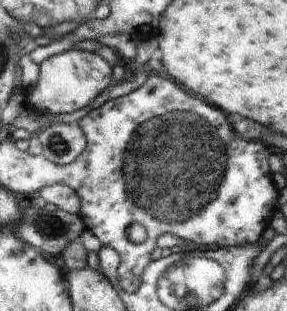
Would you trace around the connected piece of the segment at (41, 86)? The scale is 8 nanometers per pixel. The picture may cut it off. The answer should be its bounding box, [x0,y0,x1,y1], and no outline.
[27,50,113,115]

